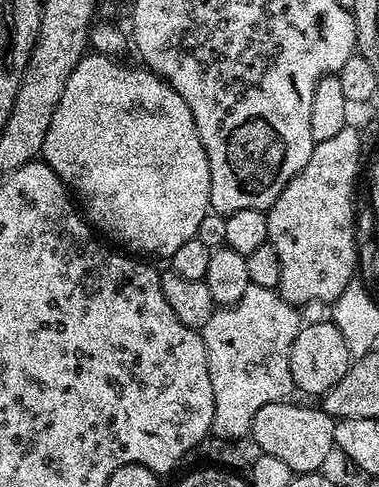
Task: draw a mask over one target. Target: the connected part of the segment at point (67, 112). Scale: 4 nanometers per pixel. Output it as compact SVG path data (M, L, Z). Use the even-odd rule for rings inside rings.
M87 53L73 69L61 99L57 102L56 111L49 121L41 159L42 162L49 165L49 169L53 169L53 173L57 173L57 177L61 177L61 181L77 200L82 214L86 216L96 232L102 233L108 240L116 239L120 243L120 245L118 244L120 248L131 253L138 253L143 257L151 257L147 255L170 257L173 253L177 253L177 249L181 249L181 245L185 245L185 241L194 239L200 234L199 226L206 221L207 215L209 216L211 211L209 157L205 157L205 145L201 145L201 137L197 137L197 125L193 121L193 113L189 113L189 105L185 105L185 101L181 101L181 93L177 93L177 89L173 89L152 71L139 65L126 67L123 61L109 55Z

